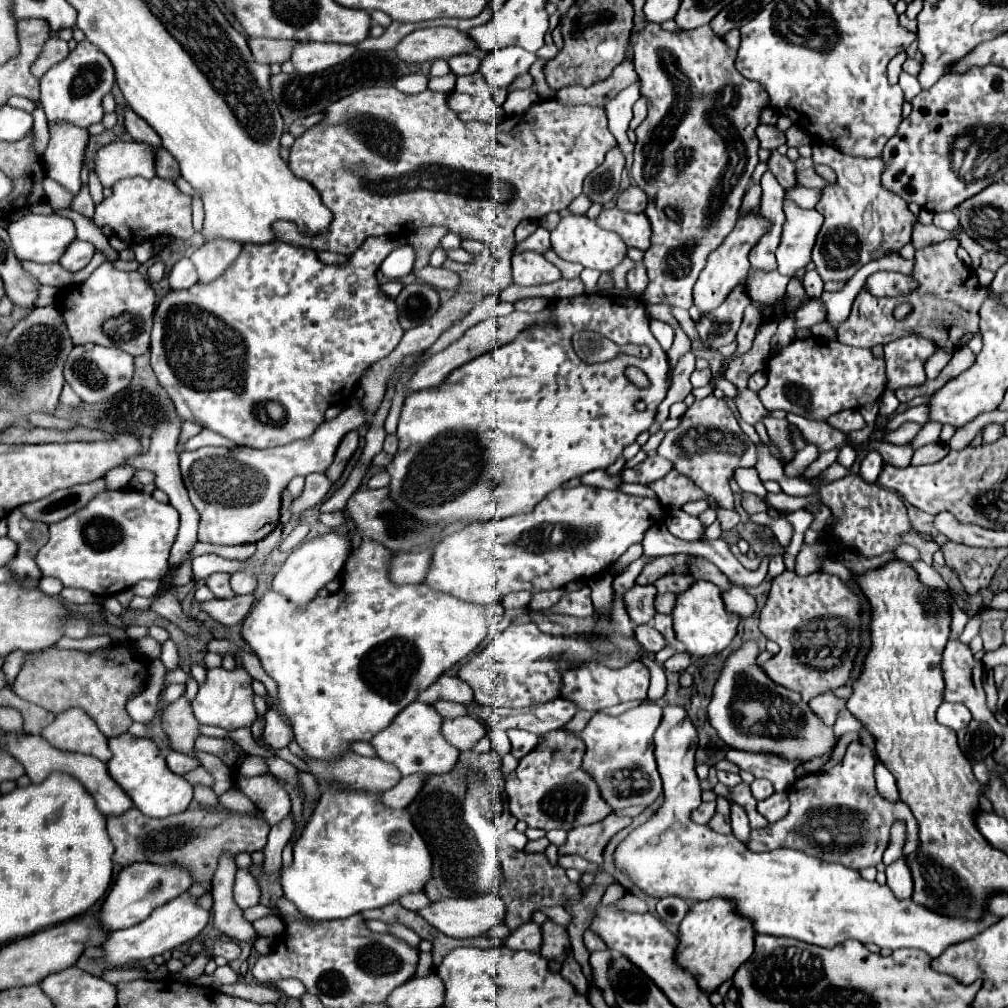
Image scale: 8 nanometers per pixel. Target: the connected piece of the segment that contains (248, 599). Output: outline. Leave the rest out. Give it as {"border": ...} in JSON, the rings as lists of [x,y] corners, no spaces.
{"border":[[[239,595],[239,597],[231,597],[231,599],[203,601],[203,603],[199,603],[199,609],[205,611],[217,623],[231,627],[231,625],[241,623],[247,617],[253,603],[255,603],[255,595]]]}

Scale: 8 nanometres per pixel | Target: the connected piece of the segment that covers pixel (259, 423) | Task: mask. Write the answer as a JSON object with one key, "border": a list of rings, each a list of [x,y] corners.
{"border":[[[381,235],[381,237],[369,237],[357,247],[357,251],[351,255],[349,263],[339,267],[339,265],[325,265],[319,261],[317,251],[309,247],[295,247],[283,241],[273,241],[267,245],[243,245],[241,255],[237,257],[237,263],[225,273],[221,279],[215,279],[209,285],[195,283],[189,287],[189,291],[169,291],[157,311],[155,311],[155,323],[153,323],[153,333],[151,333],[151,367],[163,385],[163,389],[169,393],[177,415],[183,421],[191,421],[201,425],[203,429],[211,429],[227,439],[231,439],[237,445],[253,447],[253,449],[263,449],[263,447],[277,447],[277,445],[289,445],[297,439],[307,439],[313,435],[313,431],[325,421],[325,411],[331,405],[337,405],[345,399],[349,399],[359,385],[361,375],[379,359],[387,357],[401,341],[403,329],[399,325],[399,315],[397,315],[397,305],[391,297],[387,297],[379,283],[377,283],[377,269],[383,263],[383,259],[397,249],[399,245],[407,243],[405,239],[393,237],[393,235]]]}

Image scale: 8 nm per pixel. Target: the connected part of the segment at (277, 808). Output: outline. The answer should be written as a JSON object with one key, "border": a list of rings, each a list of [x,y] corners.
{"border":[[[268,774],[255,777],[235,775],[237,789],[241,789],[251,799],[269,825],[283,821],[291,811],[291,799],[283,785],[278,783]]]}

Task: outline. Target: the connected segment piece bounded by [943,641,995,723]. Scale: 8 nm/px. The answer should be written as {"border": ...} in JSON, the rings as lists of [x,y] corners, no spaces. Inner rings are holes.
{"border":[[[949,641],[943,653],[943,677],[945,677],[945,701],[963,703],[971,713],[973,719],[983,723],[995,723],[995,715],[985,703],[985,691],[983,691],[983,665],[981,661],[975,661],[969,645],[961,641]]]}

